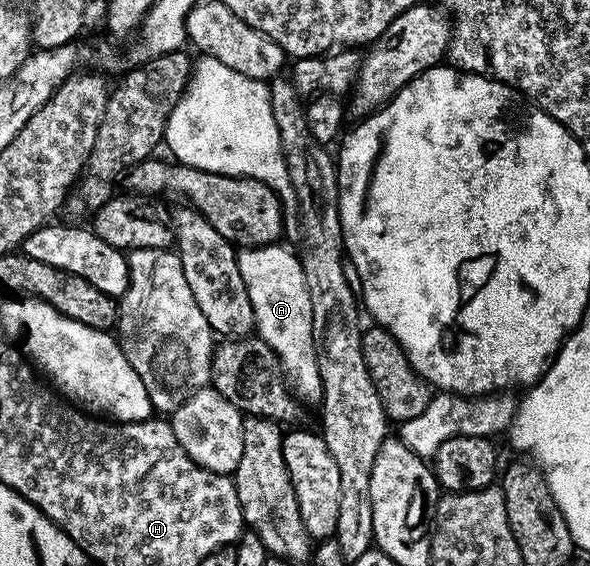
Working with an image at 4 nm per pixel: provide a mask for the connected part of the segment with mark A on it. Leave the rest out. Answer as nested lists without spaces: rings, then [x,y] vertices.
[[[281,245],[245,246],[237,252],[237,266],[252,303],[257,336],[272,347],[291,390],[303,402],[318,403],[322,400],[322,380],[312,327],[311,295],[301,258]]]

